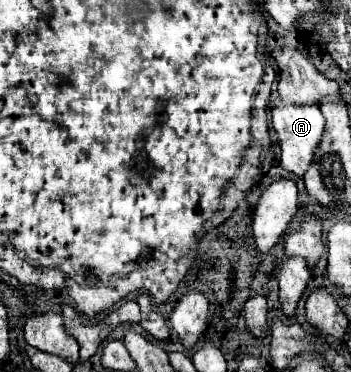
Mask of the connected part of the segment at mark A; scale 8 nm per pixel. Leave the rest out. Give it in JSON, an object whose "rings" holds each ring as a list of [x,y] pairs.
{"rings":[[[276,100],[276,108],[272,108],[272,124],[280,136],[280,148],[282,148],[280,166],[298,178],[304,178],[306,170],[310,168],[310,162],[314,160],[314,150],[318,148],[318,142],[322,140],[322,134],[324,134],[326,122],[324,122],[320,108],[318,106],[294,106],[294,104]]]}

